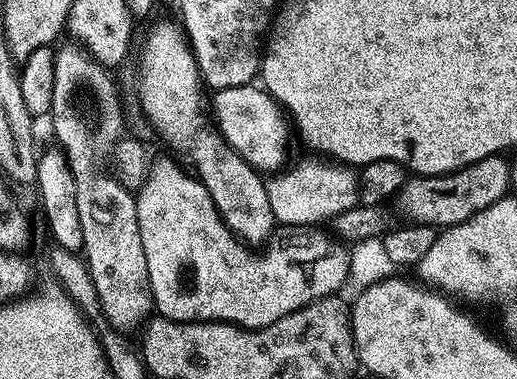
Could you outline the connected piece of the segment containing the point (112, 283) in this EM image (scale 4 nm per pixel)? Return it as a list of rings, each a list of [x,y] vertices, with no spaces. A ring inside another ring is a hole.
[[[73,46],[74,48],[58,48],[54,57],[54,65],[56,66],[56,86],[53,87],[52,92],[52,106],[50,107],[50,114],[48,117],[49,123],[54,123],[54,136],[58,139],[57,147],[66,154],[66,161],[70,167],[70,173],[74,175],[76,182],[76,207],[80,213],[80,226],[84,230],[84,246],[82,252],[88,270],[92,274],[92,283],[96,285],[96,298],[100,298],[100,306],[102,307],[101,319],[107,320],[109,327],[119,334],[129,334],[128,332],[137,333],[151,319],[152,313],[155,311],[154,295],[152,294],[152,286],[148,278],[148,258],[144,258],[144,242],[140,242],[140,222],[136,218],[136,196],[129,188],[125,188],[123,184],[118,183],[113,175],[104,173],[98,169],[98,155],[102,151],[109,149],[123,135],[122,132],[122,100],[118,97],[118,88],[114,85],[111,69],[98,64],[89,56],[89,53],[80,46]]]

